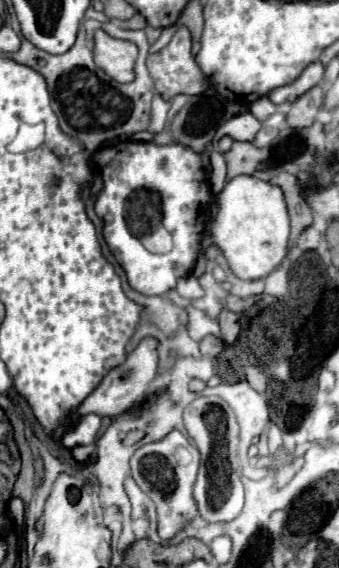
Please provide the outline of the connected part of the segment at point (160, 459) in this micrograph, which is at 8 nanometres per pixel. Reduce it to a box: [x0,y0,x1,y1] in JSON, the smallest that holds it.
[130,430,200,540]

